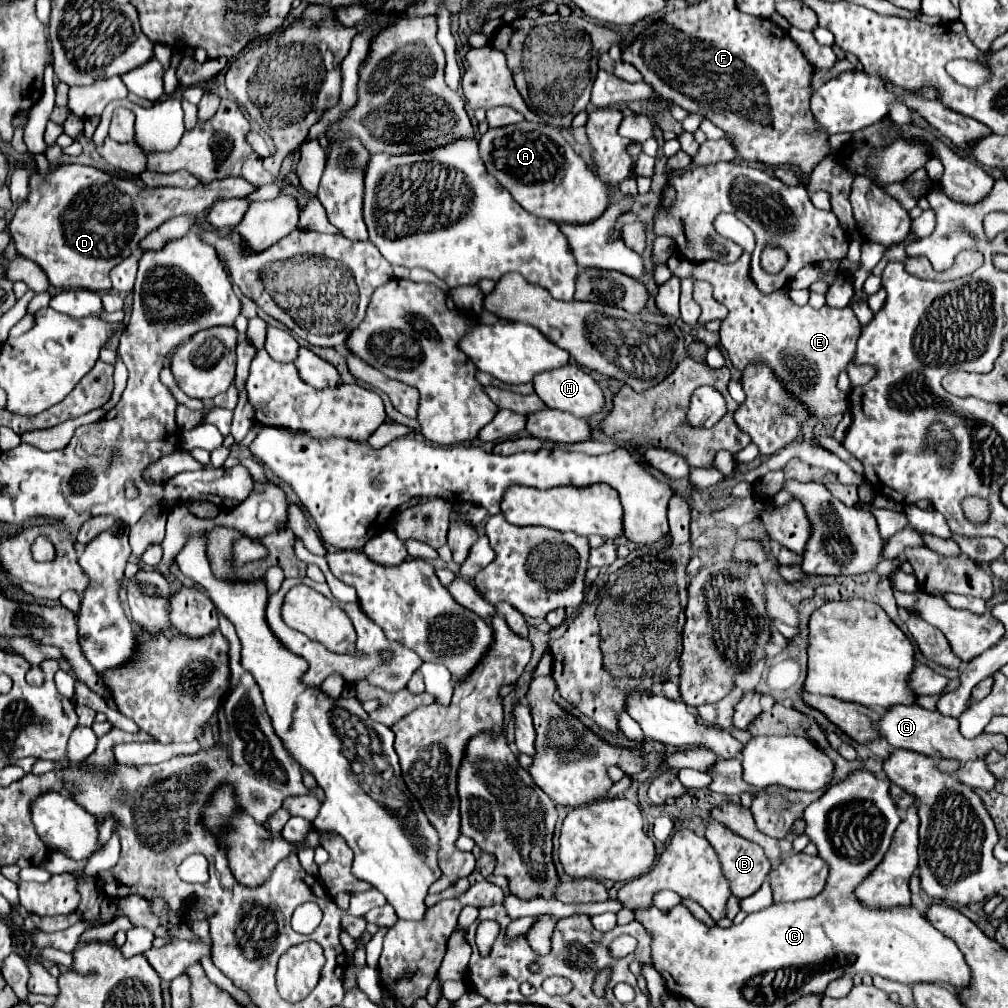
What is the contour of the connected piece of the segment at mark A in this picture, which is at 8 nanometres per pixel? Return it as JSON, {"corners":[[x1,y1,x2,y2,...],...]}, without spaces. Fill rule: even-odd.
{"corners":[[528,120,502,128,490,128,480,136,480,158,486,170,530,214,554,222,588,222,606,210,608,188,588,170,560,128,532,124]]}

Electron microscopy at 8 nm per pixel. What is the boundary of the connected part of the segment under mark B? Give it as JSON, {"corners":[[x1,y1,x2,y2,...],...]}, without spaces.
{"corners":[[710,820,708,822,708,828,706,828,706,836,704,836,712,848,716,848,716,854,722,862,722,870,724,870,724,876,730,880,732,884,732,894,738,896,738,898,746,898,746,896,752,896,764,882,764,878,768,876,768,872,772,870,770,866,770,860,766,858,764,850,750,842,750,840,744,840,740,836,736,836,732,830,728,830,724,824,716,822,716,820]]}

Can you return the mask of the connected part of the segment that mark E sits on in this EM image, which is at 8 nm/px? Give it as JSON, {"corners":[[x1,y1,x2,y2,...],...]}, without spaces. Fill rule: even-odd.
{"corners":[[720,214,714,226,718,228,720,236,730,238,744,248,744,256,738,262,726,266,710,260,706,264,694,266,686,260,680,260,680,256,676,256,674,252,668,260,668,268,680,280,692,278,712,284,714,298,728,308,728,316,720,326,720,344,734,368,742,370,752,360,768,362,776,376,780,376,784,388,788,388,794,396,800,396,804,404,810,404,808,410,812,412,812,420,808,420,808,424,804,426,804,438,808,436,810,442,816,422,830,414,844,414,844,400,848,400,848,396,836,388,836,378,840,370,844,370,846,364,854,358,856,342,862,332,852,312,852,304,858,300,868,300,868,296,864,290,858,290,846,308,822,306,820,310,814,310,810,306,792,304,786,292,762,294,752,284,752,280,748,280,750,252,754,248,752,230,748,230,748,226,732,214]]}

